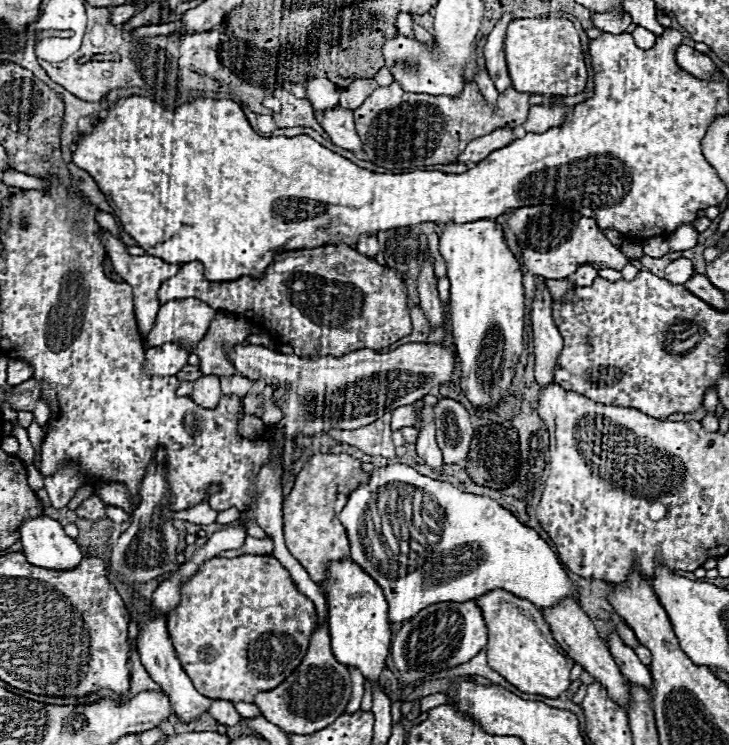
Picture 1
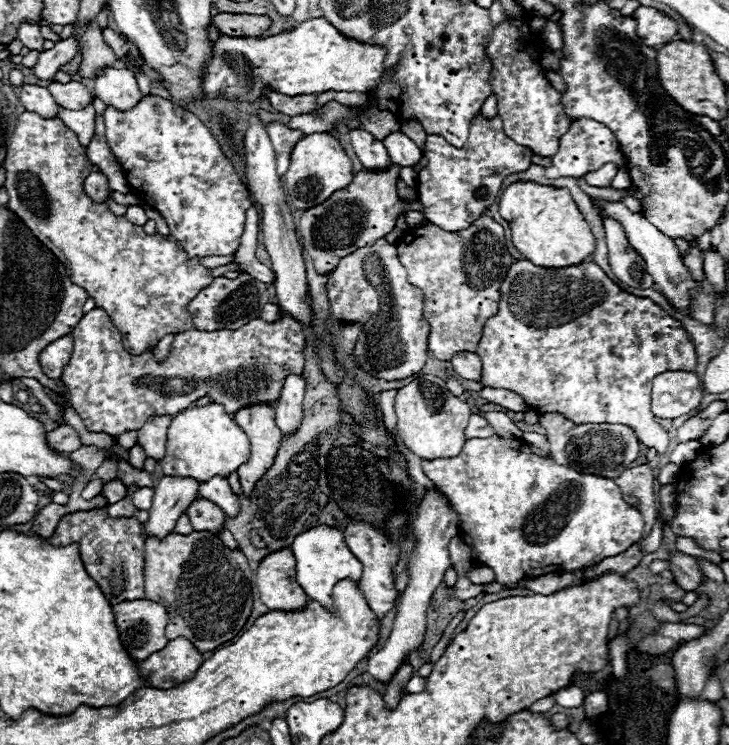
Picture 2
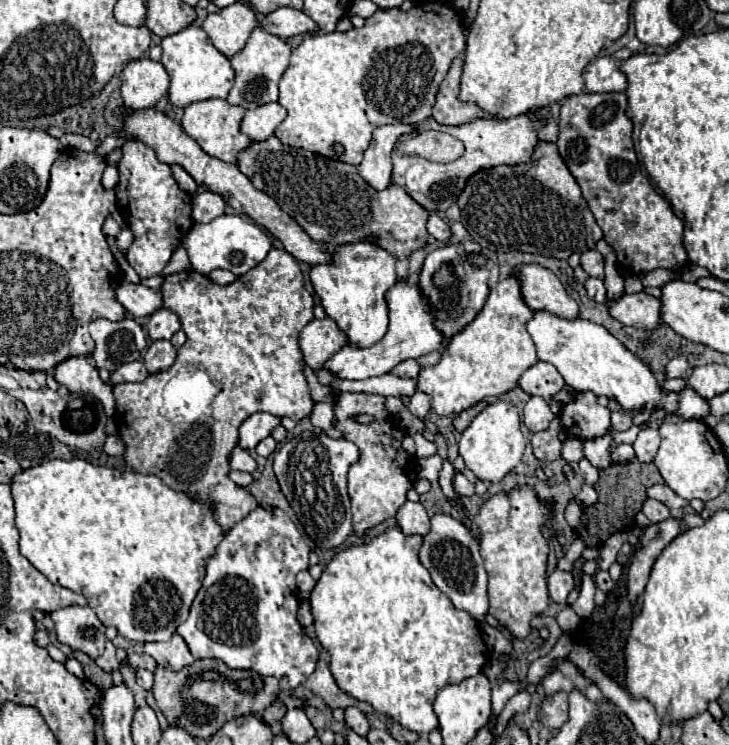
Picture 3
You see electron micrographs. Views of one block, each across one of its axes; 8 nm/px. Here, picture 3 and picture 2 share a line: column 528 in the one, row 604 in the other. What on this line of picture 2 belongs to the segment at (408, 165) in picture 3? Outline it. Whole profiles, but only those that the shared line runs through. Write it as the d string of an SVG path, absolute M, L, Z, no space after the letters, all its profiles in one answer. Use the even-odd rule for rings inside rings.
M126 600L112 606L120 642L132 660L142 662L168 644L164 628L168 614L162 604L150 600Z

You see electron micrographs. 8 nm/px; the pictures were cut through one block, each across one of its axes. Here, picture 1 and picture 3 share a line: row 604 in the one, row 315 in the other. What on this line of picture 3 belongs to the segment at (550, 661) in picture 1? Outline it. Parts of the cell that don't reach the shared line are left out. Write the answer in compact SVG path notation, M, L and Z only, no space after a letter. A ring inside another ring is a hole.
M512 272L490 292L474 322L446 344L442 360L436 366L420 370L418 390L432 396L432 408L436 414L460 414L488 396L510 392L518 384L520 376L538 362L530 334L526 332L526 322L532 316L534 312L526 306L520 292L520 278Z

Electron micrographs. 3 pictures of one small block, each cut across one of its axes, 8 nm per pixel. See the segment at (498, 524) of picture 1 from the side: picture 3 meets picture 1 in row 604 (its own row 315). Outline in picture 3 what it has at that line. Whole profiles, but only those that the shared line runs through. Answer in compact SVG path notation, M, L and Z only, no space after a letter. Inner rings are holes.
M398 282L396 286L390 288L386 302L390 310L390 324L388 324L388 332L384 334L384 338L370 348L354 348L346 344L340 352L336 352L332 358L326 360L324 368L328 372L332 372L338 378L366 380L370 376L382 376L390 372L402 360L420 358L422 354L428 354L440 348L442 334L438 334L438 330L434 328L434 318L430 318L428 302L422 298L418 286L410 286L408 282ZM536 312L528 322L528 334L534 338L538 358L550 362L564 376L566 384L576 392L594 392L596 396L614 398L620 406L630 410L666 410L684 420L704 420L710 414L710 404L706 398L696 394L692 388L680 392L666 392L654 378L652 370L618 338L614 338L604 326L592 324L588 320L564 320L548 312Z

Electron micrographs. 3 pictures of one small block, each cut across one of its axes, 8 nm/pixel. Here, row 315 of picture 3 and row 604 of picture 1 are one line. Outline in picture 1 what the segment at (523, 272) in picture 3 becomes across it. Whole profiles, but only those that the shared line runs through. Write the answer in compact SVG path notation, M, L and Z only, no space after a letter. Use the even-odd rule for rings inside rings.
M566 598L566 600L560 600L556 606L550 606L550 608L540 608L542 614L544 614L544 620L546 624L550 626L550 632L554 636L554 640L562 646L562 650L572 656L578 664L582 664L582 668L594 676L606 690L608 694L612 696L612 700L616 700L618 704L626 706L630 704L630 692L628 692L628 682L626 678L622 676L622 672L618 670L608 646L604 644L604 640L598 636L594 624L590 622L590 618L586 616L586 612L578 606L576 600L572 598Z

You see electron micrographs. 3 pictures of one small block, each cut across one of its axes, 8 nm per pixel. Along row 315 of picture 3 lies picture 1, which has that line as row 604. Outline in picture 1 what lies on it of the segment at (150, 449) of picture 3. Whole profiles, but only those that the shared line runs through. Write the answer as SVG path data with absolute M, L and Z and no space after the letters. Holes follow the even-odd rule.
M242 554L236 558L212 558L180 586L180 602L168 616L168 632L182 668L196 690L208 698L252 702L258 692L274 690L298 664L302 664L310 634L318 626L314 604L298 592L288 570L274 556Z

